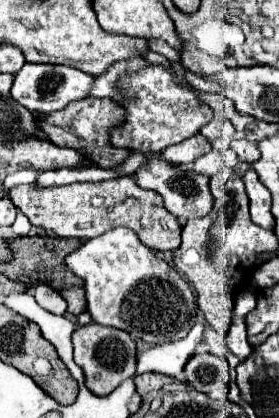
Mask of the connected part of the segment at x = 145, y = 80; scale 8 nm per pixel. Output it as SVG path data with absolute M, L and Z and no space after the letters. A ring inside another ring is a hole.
M173 63L175 67L175 73L177 77L173 79L173 75L159 67L159 65L151 65L135 75L127 75L119 81L119 87L123 87L121 91L121 99L123 99L123 107L127 111L127 121L119 127L119 129L113 129L111 131L111 145L115 147L127 147L127 149L133 149L133 151L141 151L141 153L159 153L161 149L165 149L167 145L173 145L173 143L179 143L187 137L193 137L199 133L199 129L211 121L213 117L213 111L209 105L201 103L191 91L185 91L177 85L177 81L185 81L185 71L181 65Z

